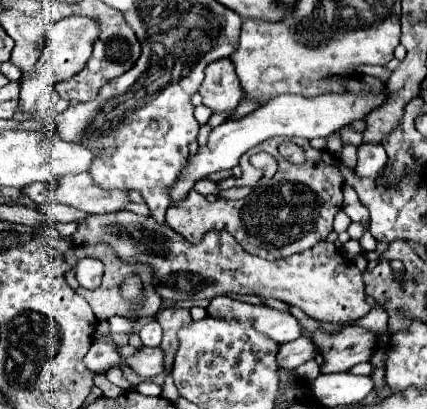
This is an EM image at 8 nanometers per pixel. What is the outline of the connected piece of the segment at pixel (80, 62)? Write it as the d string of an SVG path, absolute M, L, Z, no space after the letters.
M72 16L72 18L64 18L64 20L56 22L46 31L44 50L42 50L40 60L36 62L34 72L28 76L28 80L20 80L20 100L18 100L16 112L24 114L24 116L32 116L34 120L40 120L42 122L40 132L44 134L44 138L54 136L54 126L44 122L40 116L36 116L36 102L40 96L40 88L46 86L50 78L54 79L57 84L72 78L76 72L80 72L92 54L92 44L94 44L98 32L100 32L100 26L94 20L82 18L82 16Z

